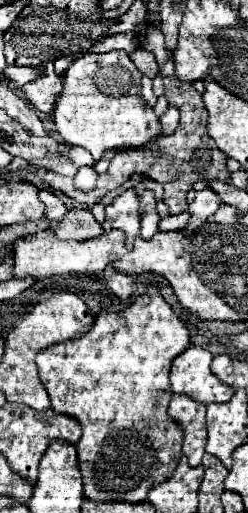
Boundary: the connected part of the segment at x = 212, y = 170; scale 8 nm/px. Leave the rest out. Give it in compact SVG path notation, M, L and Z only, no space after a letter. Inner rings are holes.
M151 25L147 26L146 34L143 37L143 47L159 55L160 74L164 78L164 96L166 100L178 108L180 112L180 124L178 128L170 134L170 136L160 136L156 140L156 144L150 144L148 148L140 148L140 150L128 150L128 152L120 152L114 156L114 160L110 162L110 168L106 174L100 174L98 176L98 182L96 182L96 188L92 192L80 192L74 188L74 182L72 178L68 176L60 176L56 172L44 172L44 170L38 170L38 168L20 168L16 172L34 172L38 174L48 186L52 186L54 190L60 190L64 194L68 194L70 198L74 198L76 202L84 202L84 204L96 204L98 200L102 200L110 190L116 190L122 186L122 182L138 172L138 174L144 174L156 182L160 182L166 190L166 198L172 196L178 196L178 192L188 192L192 190L192 184L198 182L198 180L210 180L210 178L216 178L216 180L222 180L226 182L228 180L228 170L226 170L226 156L224 152L220 152L220 148L216 146L216 142L208 136L206 132L206 120L208 120L208 112L206 112L206 106L202 102L202 96L196 92L196 88L192 84L180 84L176 74L174 74L174 62L172 53L167 49L165 45L165 37L159 28Z

